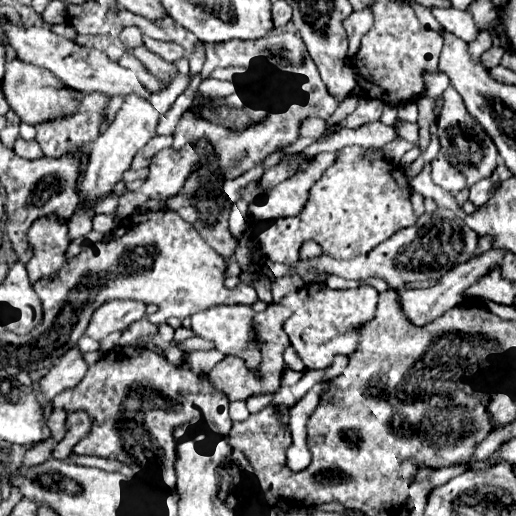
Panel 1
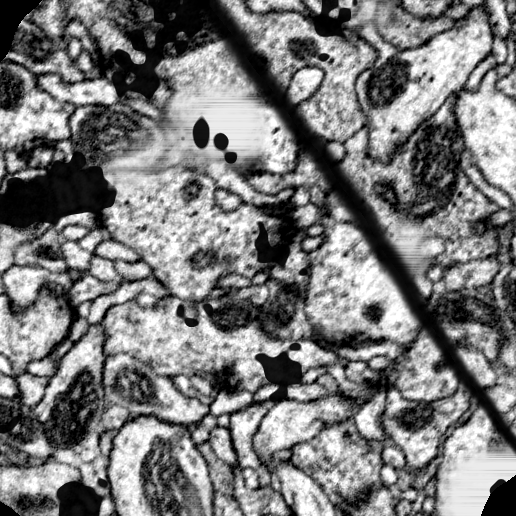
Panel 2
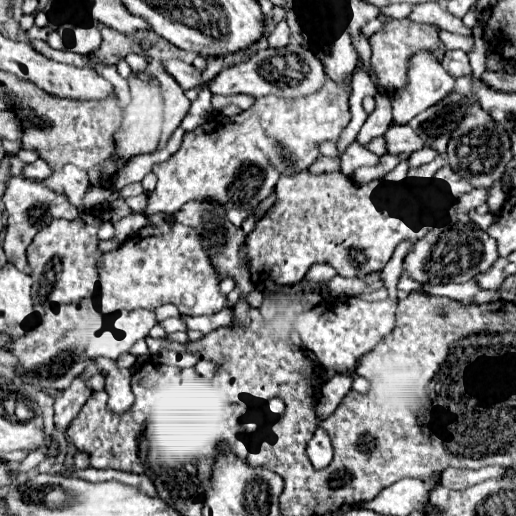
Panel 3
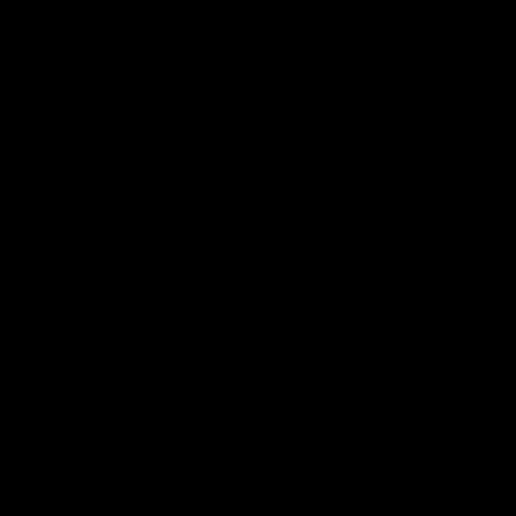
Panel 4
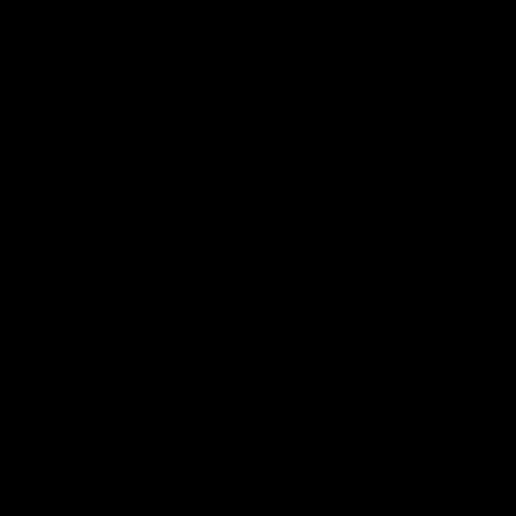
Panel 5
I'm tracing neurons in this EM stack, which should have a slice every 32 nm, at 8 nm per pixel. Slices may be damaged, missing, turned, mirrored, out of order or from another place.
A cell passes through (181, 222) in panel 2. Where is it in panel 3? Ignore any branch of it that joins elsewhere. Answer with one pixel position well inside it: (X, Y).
(327, 219)

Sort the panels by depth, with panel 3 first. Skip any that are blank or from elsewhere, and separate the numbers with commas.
3, 2, 1

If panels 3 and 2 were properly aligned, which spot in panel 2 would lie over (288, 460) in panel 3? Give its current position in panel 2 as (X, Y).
(337, 95)

